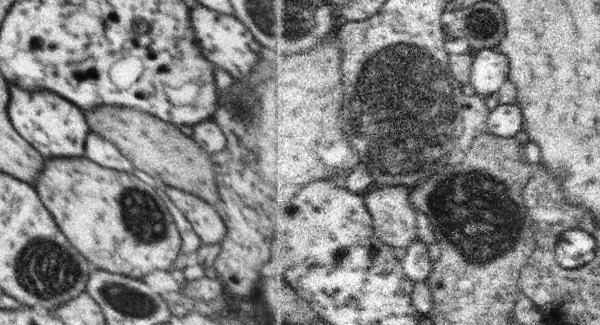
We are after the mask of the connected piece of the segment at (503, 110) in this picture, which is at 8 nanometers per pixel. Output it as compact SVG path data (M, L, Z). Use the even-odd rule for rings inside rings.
M519 103L501 104L491 112L489 120L490 134L501 138L514 138L524 130L524 110Z

